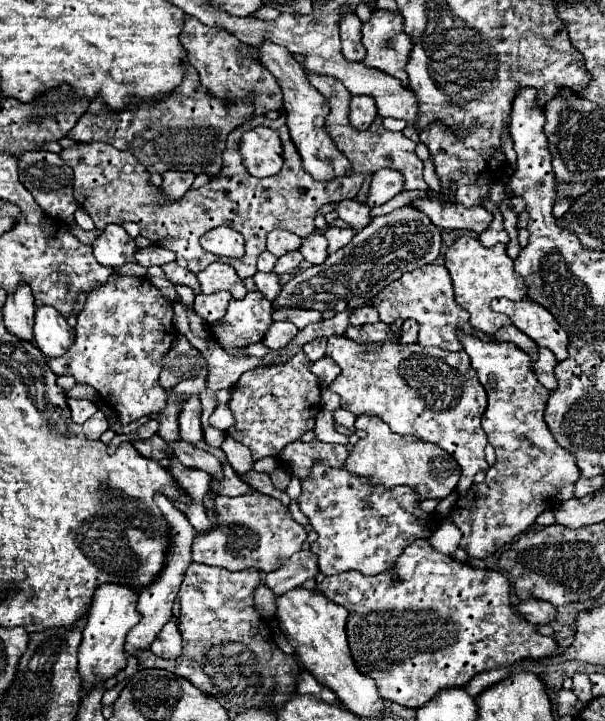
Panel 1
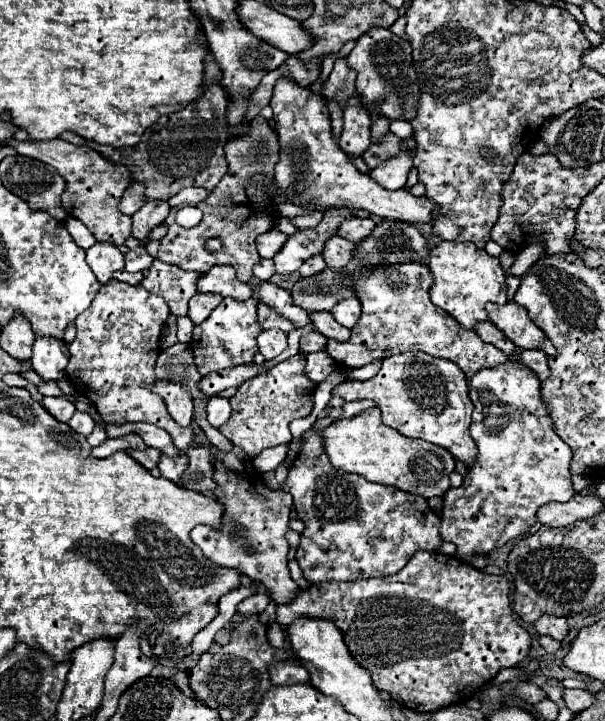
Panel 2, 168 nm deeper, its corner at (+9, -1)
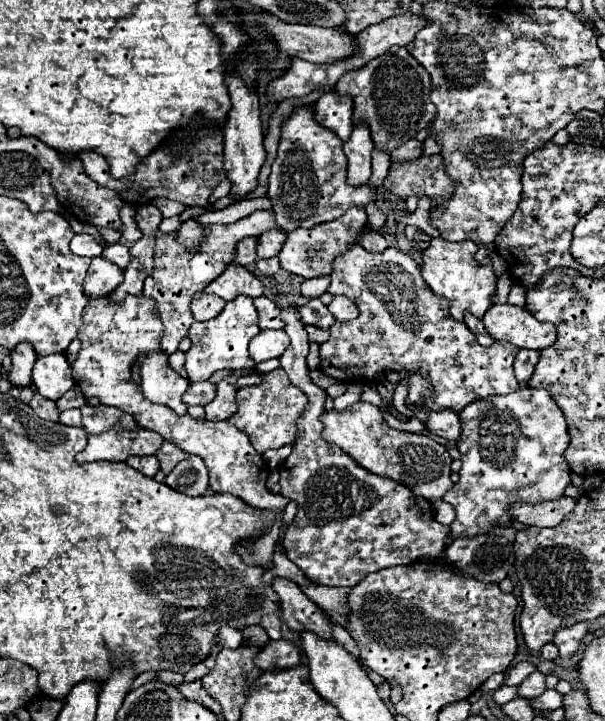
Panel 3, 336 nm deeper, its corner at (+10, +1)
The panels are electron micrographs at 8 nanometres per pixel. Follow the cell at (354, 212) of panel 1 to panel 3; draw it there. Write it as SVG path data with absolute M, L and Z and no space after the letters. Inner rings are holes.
M362 230L360 238L356 242L360 246L364 246L368 252L382 252L384 248L388 248L388 242L384 240L384 236L374 230Z

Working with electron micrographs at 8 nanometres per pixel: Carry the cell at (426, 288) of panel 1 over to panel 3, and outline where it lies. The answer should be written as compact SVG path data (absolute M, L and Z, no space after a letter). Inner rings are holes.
M348 246L332 266L332 282L328 286L330 294L344 294L356 302L360 316L352 322L334 324L330 328L330 340L320 344L320 370L326 376L332 376L340 382L370 382L376 372L390 372L398 368L408 368L422 372L434 386L434 394L426 400L428 410L454 408L460 412L466 404L476 398L486 398L494 394L510 394L520 388L520 382L514 376L512 364L518 354L518 348L508 342L494 342L490 348L484 348L476 342L474 334L456 322L448 314L448 300L434 294L420 276L420 264L398 248L386 248L384 252L370 254L362 246Z

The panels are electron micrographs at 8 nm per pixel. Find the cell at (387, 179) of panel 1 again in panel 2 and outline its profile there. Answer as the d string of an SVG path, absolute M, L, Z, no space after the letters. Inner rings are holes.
M401 142L401 152L389 160L385 160L383 164L379 164L375 170L369 172L369 176L381 184L387 190L399 190L405 186L409 172L413 168L413 154L411 150Z

